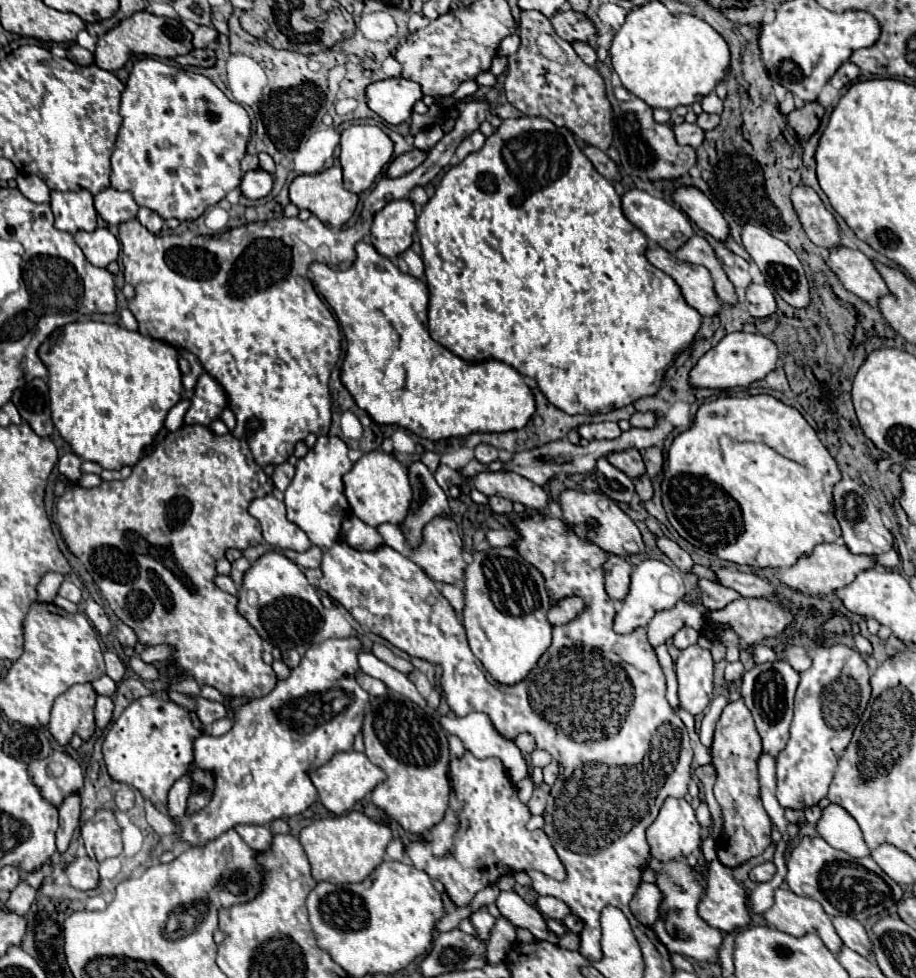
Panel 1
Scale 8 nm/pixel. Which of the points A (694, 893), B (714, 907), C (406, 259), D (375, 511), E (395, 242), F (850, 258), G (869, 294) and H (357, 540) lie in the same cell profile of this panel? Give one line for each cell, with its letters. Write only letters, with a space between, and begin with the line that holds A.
A
B
C
D
E
F G
H

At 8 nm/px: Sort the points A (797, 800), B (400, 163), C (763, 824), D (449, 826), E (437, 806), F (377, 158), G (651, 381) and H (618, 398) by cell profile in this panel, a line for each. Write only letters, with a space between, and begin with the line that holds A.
A
B
C
D
E
F
G H

